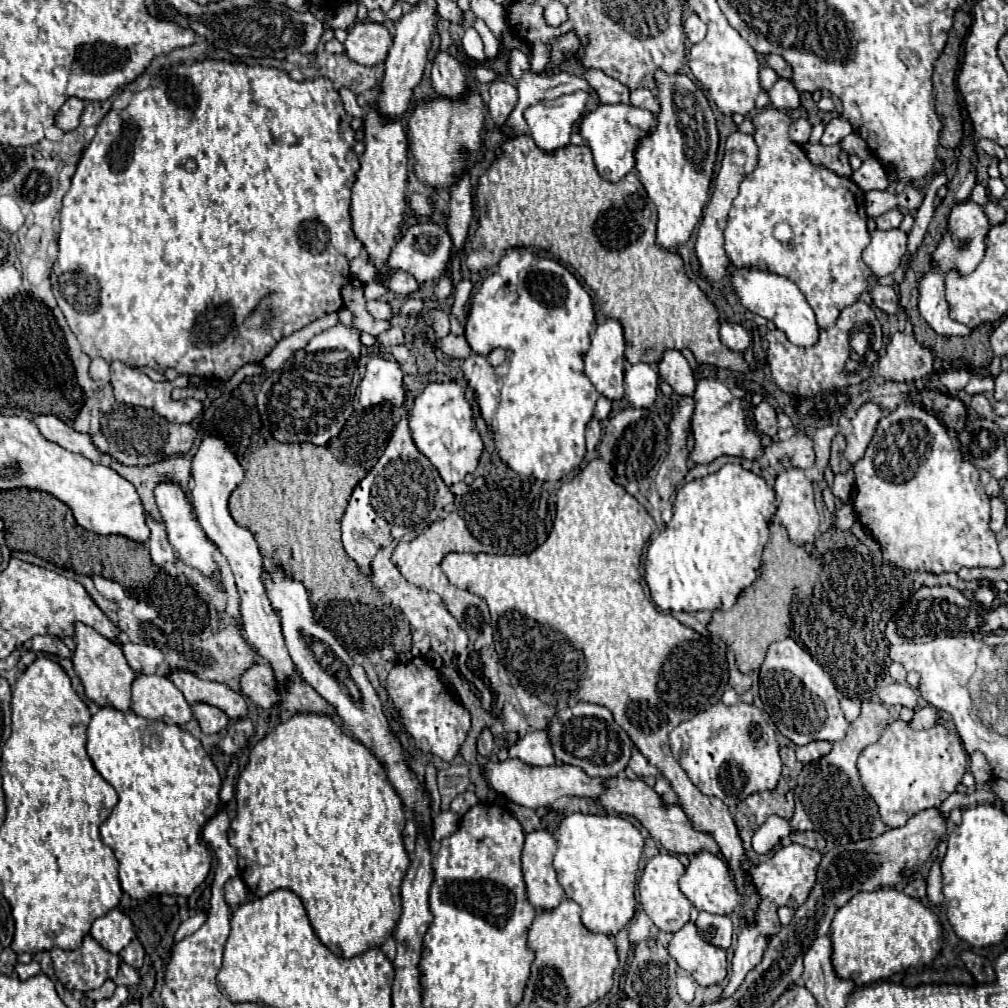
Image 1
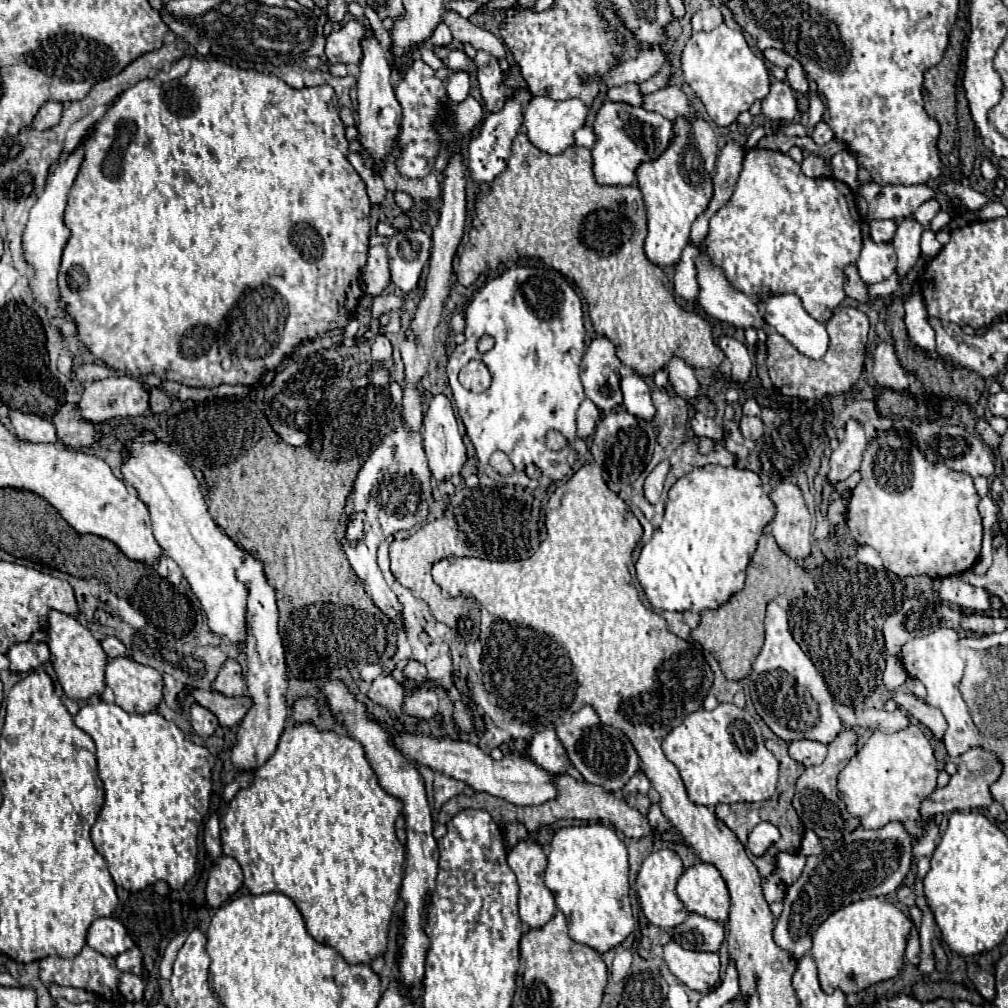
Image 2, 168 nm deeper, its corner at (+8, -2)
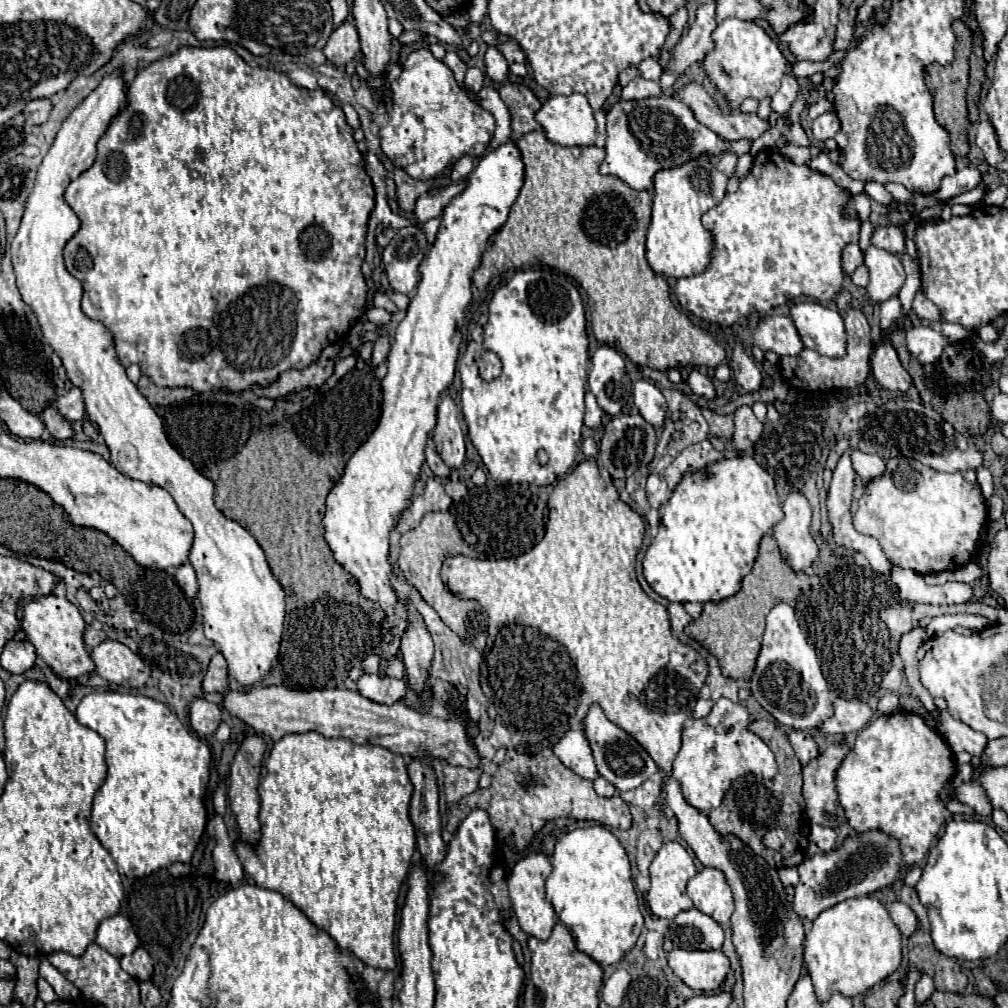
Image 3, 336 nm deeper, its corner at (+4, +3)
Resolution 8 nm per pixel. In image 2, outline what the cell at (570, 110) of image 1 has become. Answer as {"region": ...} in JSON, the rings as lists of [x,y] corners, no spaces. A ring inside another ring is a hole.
{"region":[[[533,97],[529,101],[529,105],[523,109],[523,119],[525,119],[523,125],[527,129],[529,141],[537,149],[541,149],[541,151],[545,151],[549,155],[557,155],[557,153],[563,153],[567,147],[571,147],[575,143],[573,133],[585,125],[587,107],[579,99],[553,101],[549,97]]]}

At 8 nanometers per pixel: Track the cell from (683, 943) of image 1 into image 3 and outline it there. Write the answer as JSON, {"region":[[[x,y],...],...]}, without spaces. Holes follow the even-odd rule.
{"region":[[[675,948],[669,952],[669,966],[689,988],[701,990],[701,992],[713,992],[723,984],[727,972],[729,972],[729,958],[721,950],[703,952],[703,950]]]}

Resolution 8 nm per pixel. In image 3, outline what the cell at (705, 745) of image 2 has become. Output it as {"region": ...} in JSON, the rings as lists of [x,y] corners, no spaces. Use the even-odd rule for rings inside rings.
{"region":[[[719,698],[705,718],[689,720],[683,726],[681,748],[673,760],[673,776],[681,782],[685,800],[703,814],[709,814],[709,810],[723,802],[727,788],[731,788],[739,776],[753,774],[765,780],[775,778],[775,756],[771,748],[749,730],[749,724],[749,710],[743,704]]]}

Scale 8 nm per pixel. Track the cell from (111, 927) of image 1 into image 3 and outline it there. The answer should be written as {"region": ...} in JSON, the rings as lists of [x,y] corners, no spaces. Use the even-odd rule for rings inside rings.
{"region":[[[121,914],[109,916],[99,924],[95,942],[115,958],[127,956],[139,946],[139,938],[133,932],[131,922]]]}

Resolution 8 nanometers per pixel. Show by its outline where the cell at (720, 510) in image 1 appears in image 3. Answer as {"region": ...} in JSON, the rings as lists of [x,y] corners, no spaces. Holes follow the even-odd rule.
{"region":[[[737,456],[719,460],[705,470],[685,474],[673,490],[661,516],[659,534],[643,558],[643,576],[649,586],[669,602],[719,602],[733,596],[741,588],[743,576],[751,570],[759,540],[783,518],[783,510],[775,492],[773,478],[751,458]]]}

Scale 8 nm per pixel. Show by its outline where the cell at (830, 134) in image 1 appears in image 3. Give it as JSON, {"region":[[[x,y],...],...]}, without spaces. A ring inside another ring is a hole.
{"region":[[[827,112],[813,122],[813,136],[819,142],[833,138],[837,130],[839,130],[839,118],[835,116],[835,112]]]}

